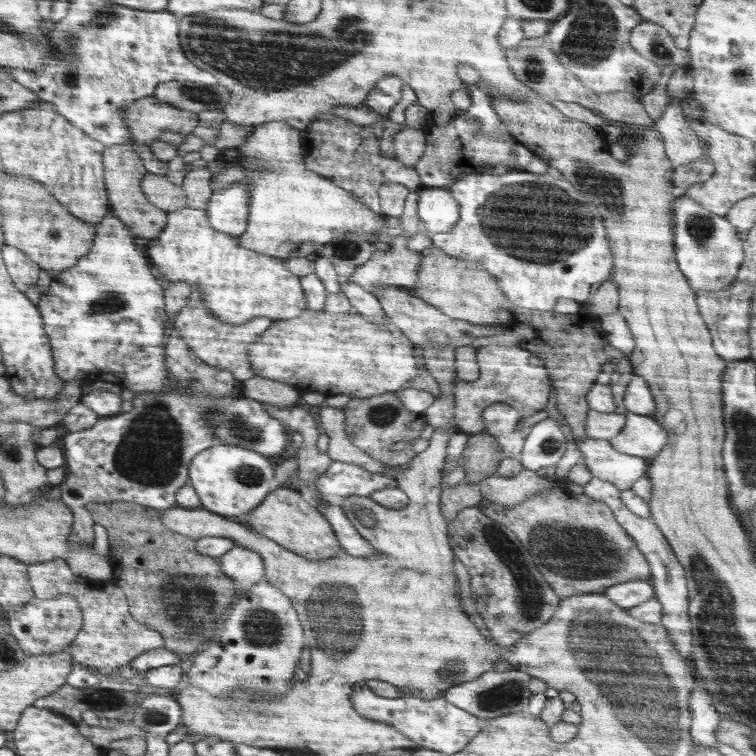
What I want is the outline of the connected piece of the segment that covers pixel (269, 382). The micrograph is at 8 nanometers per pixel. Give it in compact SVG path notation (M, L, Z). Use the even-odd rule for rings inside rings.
M254 375L242 383L243 394L246 398L259 400L264 404L270 403L278 408L288 408L301 403L298 391L293 386L278 380Z

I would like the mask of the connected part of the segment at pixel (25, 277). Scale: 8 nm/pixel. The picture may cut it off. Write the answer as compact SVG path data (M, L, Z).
M8 246L2 248L6 269L12 278L14 285L22 292L28 292L38 282L41 266L21 249Z

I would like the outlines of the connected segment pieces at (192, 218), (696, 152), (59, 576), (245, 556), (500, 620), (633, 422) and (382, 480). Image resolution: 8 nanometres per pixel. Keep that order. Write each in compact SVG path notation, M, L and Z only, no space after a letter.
M186 208L166 214L166 227L157 238L149 240L147 256L158 267L164 279L170 283L186 282L190 288L200 288L203 303L208 310L227 324L243 324L257 316L269 316L272 320L288 320L300 316L304 310L320 312L327 297L327 290L316 274L296 276L286 270L280 259L236 246L233 238L210 228L206 214L201 209Z
M678 98L667 103L664 114L654 124L662 136L667 159L673 164L674 169L703 157L700 140L687 124L681 103L676 100Z
M62 559L30 564L28 566L28 575L29 583L32 585L33 593L37 599L50 599L62 594L69 594L78 603L83 623L77 632L76 638L67 646L72 651L73 663L85 664L100 671L103 675L115 677L120 668L132 662L143 652L164 647L166 639L158 631L147 627L145 624L138 624L137 619L129 611L128 598L125 596L124 590L115 584L114 580L91 580L90 578L74 575L66 561Z
M234 546L226 554L216 558L221 565L222 572L229 576L235 588L252 588L258 581L264 580L265 570L262 557L249 548L243 546Z
M477 506L464 508L447 522L450 546L470 575L470 586L478 614L483 618L493 641L503 649L510 648L518 638L528 635L546 624L559 607L559 596L536 568L532 555L519 538L502 524L488 518Z
M627 411L625 417L624 428L610 440L617 451L650 459L665 447L667 432L652 416Z
M333 460L328 470L316 478L314 487L324 496L340 499L352 495L369 497L373 492L396 488L398 484L394 478L374 474L354 463Z

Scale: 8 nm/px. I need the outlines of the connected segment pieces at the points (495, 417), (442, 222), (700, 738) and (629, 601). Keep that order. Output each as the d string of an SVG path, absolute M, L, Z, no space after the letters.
M502 402L485 408L482 418L485 422L485 430L480 433L488 433L496 437L502 447L504 458L518 457L528 436L524 428L515 429L516 424L520 422L520 413L512 408L512 405Z
M421 187L416 214L428 234L449 232L460 217L458 201L447 188Z
M700 680L694 682L694 690L690 693L688 704L691 716L691 740L706 749L715 747L718 744L715 732L720 719L716 710L710 706L710 696L706 694L704 682Z
M631 580L616 584L603 592L614 604L625 610L642 604L655 596L653 583L649 580Z

